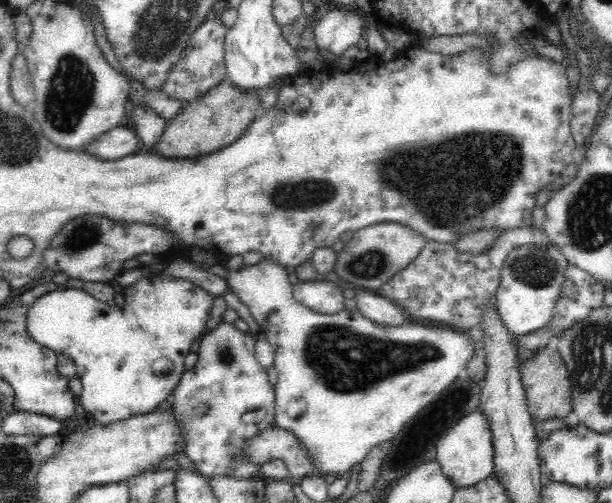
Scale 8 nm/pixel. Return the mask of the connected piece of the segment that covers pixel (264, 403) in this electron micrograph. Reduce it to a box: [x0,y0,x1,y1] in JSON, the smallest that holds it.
[170,321,275,481]

